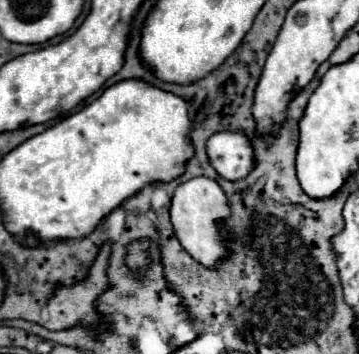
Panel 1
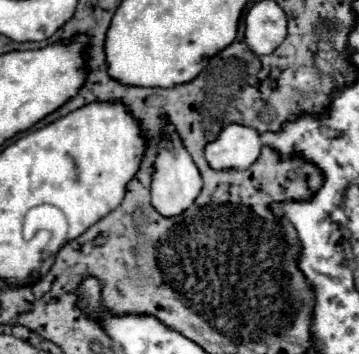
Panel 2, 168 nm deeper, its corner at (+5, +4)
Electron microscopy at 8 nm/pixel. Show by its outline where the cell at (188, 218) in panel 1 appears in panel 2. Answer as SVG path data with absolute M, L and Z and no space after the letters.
M168 126L166 128L168 138L164 138L160 142L160 154L154 162L154 174L152 174L152 206L166 218L178 216L184 210L188 210L196 198L202 192L202 176L200 170L196 168L196 164L192 162L192 156L186 152L186 148L182 146L182 142L178 140L178 136L174 134L174 128Z

